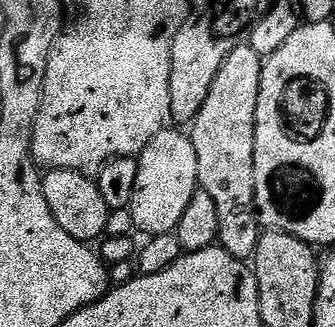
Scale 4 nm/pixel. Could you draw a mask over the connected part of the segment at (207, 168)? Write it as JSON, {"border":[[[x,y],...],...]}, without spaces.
{"border":[[[248,43],[227,54],[227,62],[215,74],[207,102],[191,121],[191,139],[199,162],[200,191],[211,194],[219,213],[217,244],[235,258],[252,261],[263,229],[255,206],[255,118],[259,106],[263,58]]]}

